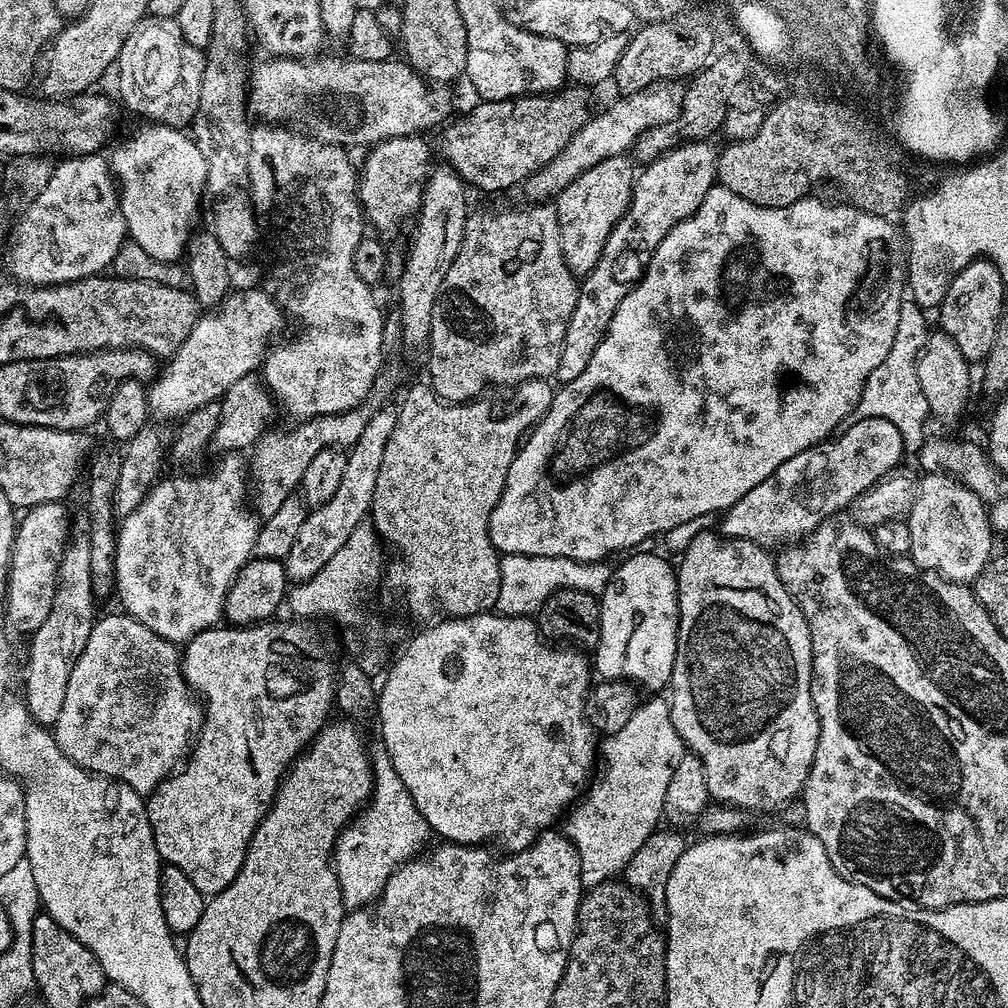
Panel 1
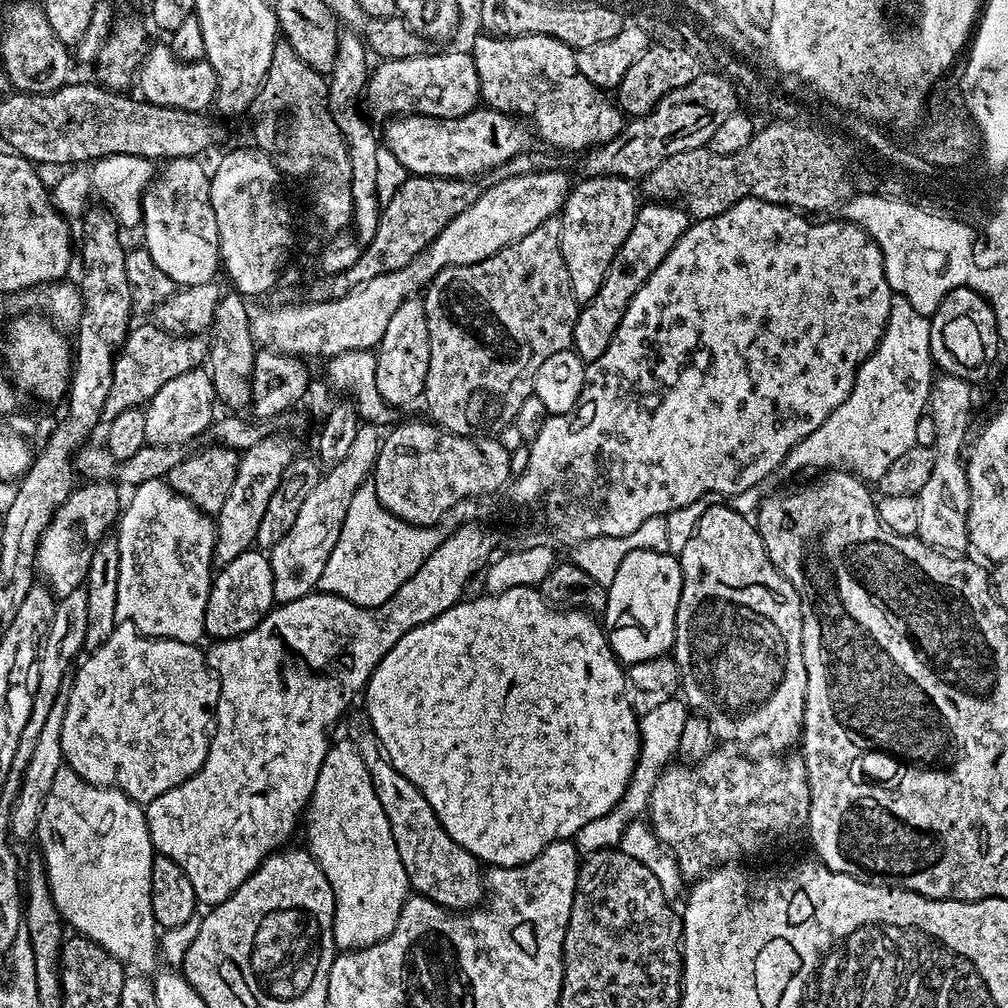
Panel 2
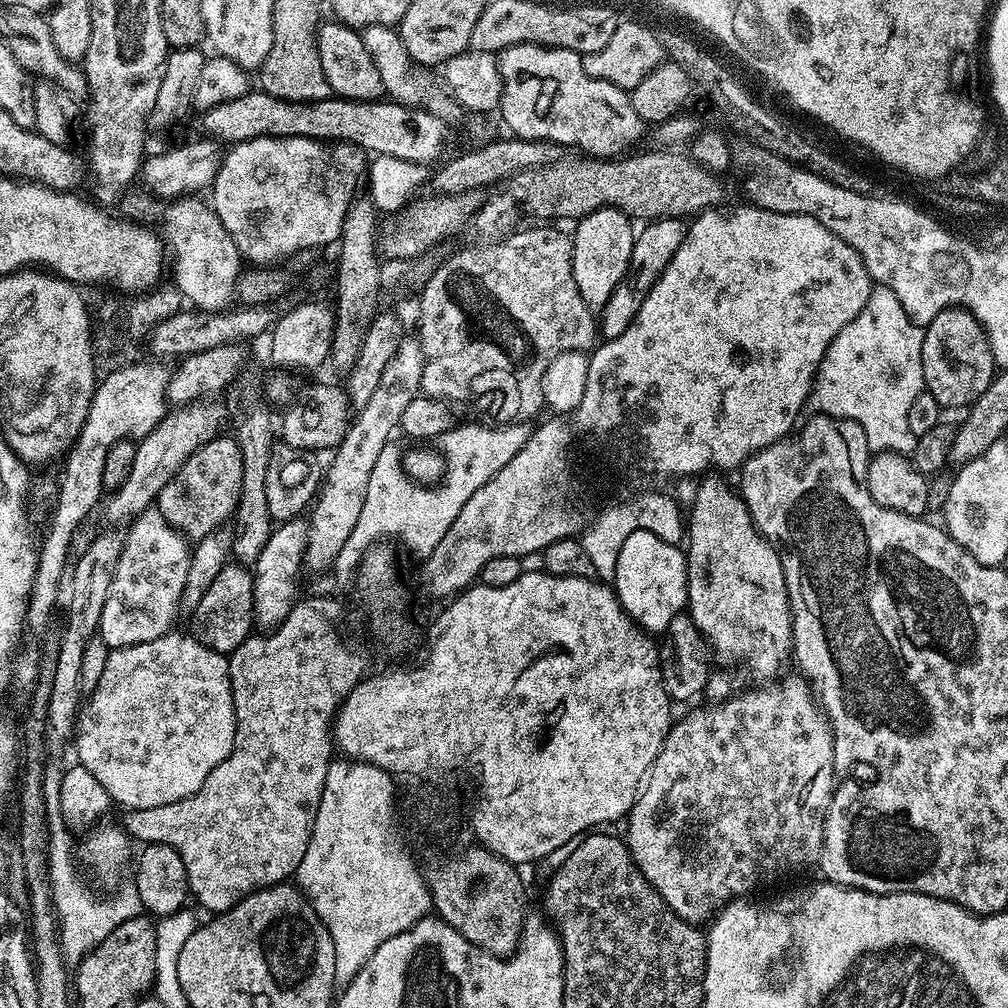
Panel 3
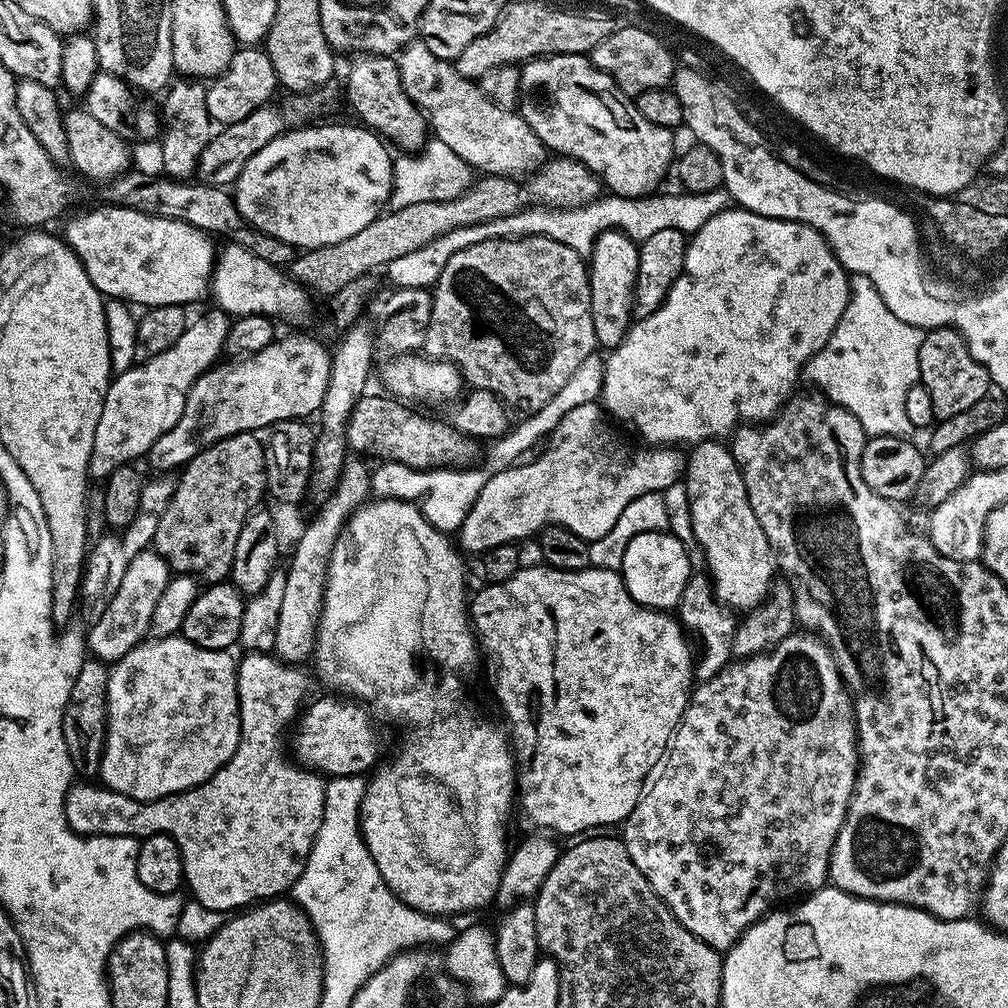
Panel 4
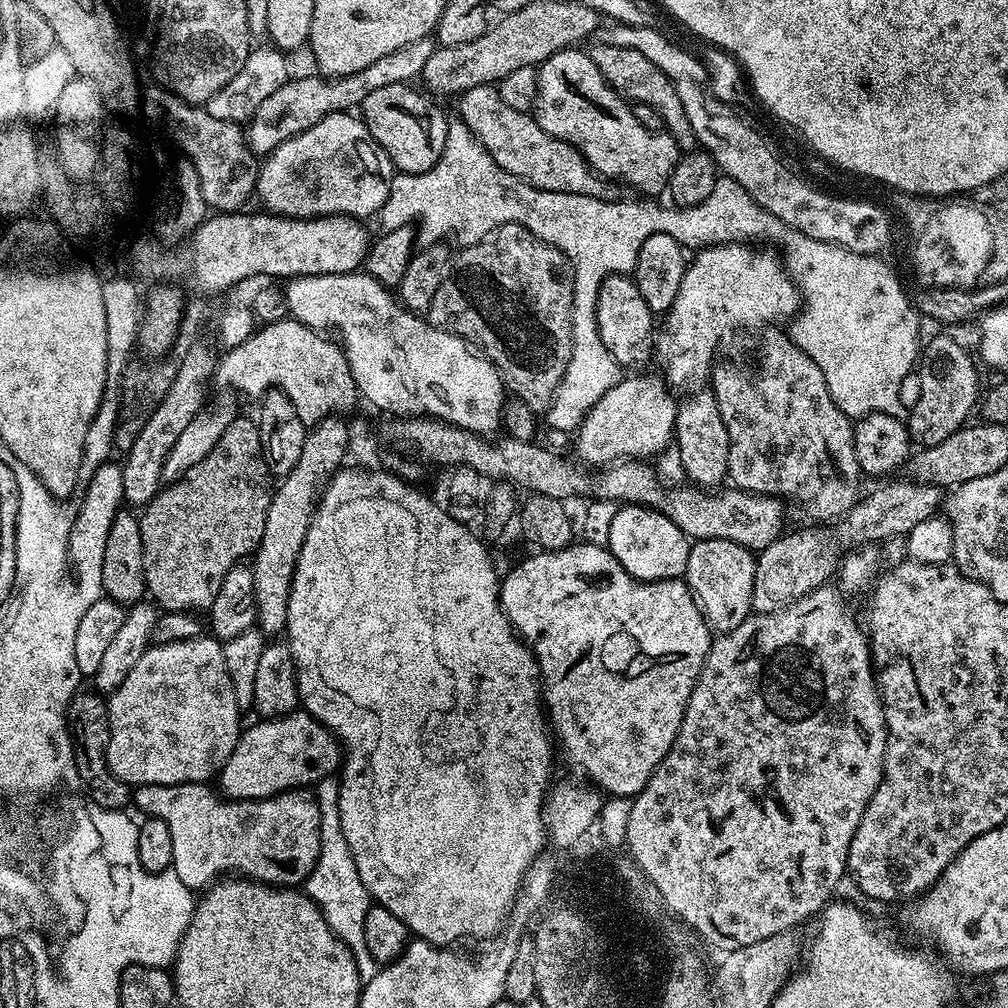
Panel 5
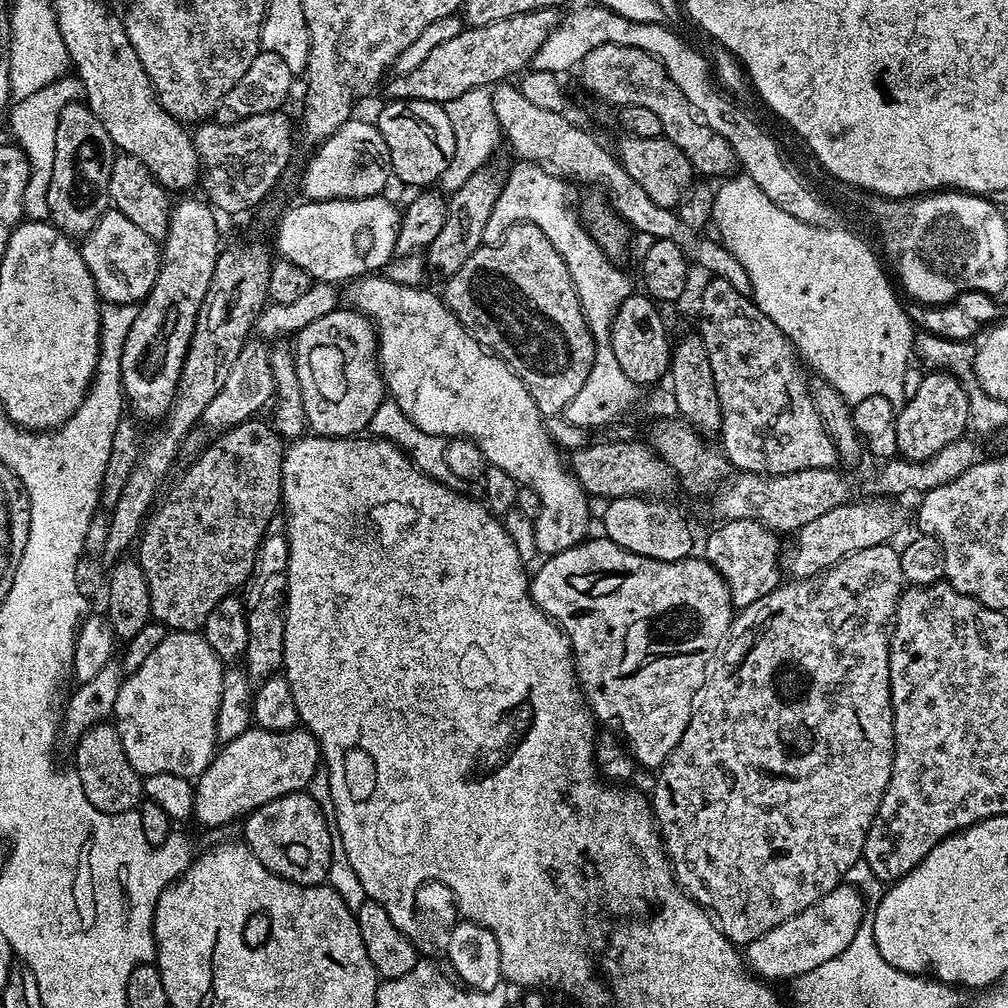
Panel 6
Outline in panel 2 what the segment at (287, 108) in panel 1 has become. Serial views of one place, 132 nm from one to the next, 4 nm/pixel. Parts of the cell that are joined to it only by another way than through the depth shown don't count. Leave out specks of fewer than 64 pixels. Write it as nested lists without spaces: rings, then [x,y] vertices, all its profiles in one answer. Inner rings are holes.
[[[452,50],[442,54],[427,53],[410,59],[381,61],[369,75],[366,104],[383,118],[392,115],[421,115],[448,119],[462,117],[481,101],[477,66],[469,51]]]

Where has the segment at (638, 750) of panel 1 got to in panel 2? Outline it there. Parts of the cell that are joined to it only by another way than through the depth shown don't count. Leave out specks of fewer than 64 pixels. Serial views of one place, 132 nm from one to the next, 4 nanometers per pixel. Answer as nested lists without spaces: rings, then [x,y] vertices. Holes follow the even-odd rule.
[[[677,698],[670,702],[662,702],[646,715],[639,717],[640,721],[640,757],[636,763],[636,769],[632,775],[632,781],[628,784],[627,791],[616,805],[602,818],[582,826],[574,838],[574,843],[581,853],[591,854],[601,852],[607,848],[616,848],[619,845],[627,824],[639,821],[648,811],[648,803],[652,797],[654,786],[658,782],[661,772],[673,763],[674,757],[679,753],[678,742],[682,738],[682,726],[686,726],[690,715],[690,709],[683,699]]]

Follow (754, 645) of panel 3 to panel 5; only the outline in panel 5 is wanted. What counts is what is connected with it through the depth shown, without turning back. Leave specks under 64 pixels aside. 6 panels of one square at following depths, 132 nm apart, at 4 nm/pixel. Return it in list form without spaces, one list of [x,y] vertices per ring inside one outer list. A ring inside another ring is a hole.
[[[711,390],[696,392],[685,404],[681,403],[677,407],[674,446],[680,450],[678,463],[685,467],[687,479],[693,485],[705,490],[716,490],[729,479],[730,438],[726,434],[726,422],[722,422],[722,414],[718,410],[716,396]]]

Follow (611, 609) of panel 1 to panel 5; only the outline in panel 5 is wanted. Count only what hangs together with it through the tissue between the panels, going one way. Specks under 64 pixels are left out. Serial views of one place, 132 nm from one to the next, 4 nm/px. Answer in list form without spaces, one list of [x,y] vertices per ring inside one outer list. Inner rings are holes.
[[[628,504],[619,507],[606,547],[635,580],[651,581],[683,577],[692,544],[682,529],[663,512],[651,507]]]

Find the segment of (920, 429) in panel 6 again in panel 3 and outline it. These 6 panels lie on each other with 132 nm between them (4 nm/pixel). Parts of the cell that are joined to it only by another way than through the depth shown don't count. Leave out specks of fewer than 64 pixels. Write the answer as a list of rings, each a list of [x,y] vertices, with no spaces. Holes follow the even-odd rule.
[[[967,308],[942,310],[924,328],[922,342],[922,374],[924,387],[938,398],[941,409],[967,409],[990,386],[998,371],[988,336]]]

